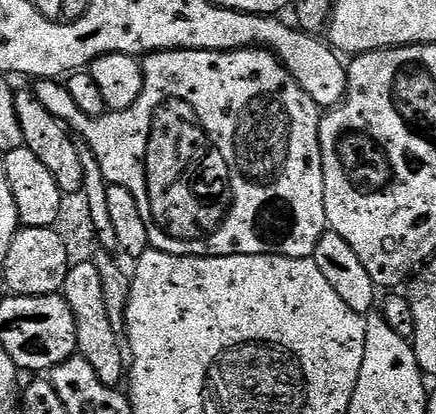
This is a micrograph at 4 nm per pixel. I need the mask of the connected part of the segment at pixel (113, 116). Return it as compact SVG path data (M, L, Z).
M259 46L257 47L241 47L238 51L156 51L141 60L142 68L142 88L136 97L134 103L128 109L123 111L107 110L104 115L88 116L76 105L76 101L72 101L72 97L67 93L65 86L56 79L39 79L33 84L32 90L34 96L40 101L40 105L44 105L44 109L48 109L48 113L52 113L52 117L56 117L62 124L65 124L71 132L80 134L86 138L86 147L88 151L94 155L99 163L100 173L103 174L107 184L123 187L128 189L128 193L132 193L132 197L136 201L136 209L140 209L140 221L144 221L144 229L148 233L148 241L150 247L156 251L163 251L169 255L195 255L196 257L224 257L225 255L283 255L284 257L292 257L293 259L309 259L313 256L316 249L316 241L321 237L322 232L327 230L326 214L324 213L324 201L322 200L322 154L318 148L318 121L320 118L320 108L318 104L312 101L312 97L308 97L308 93L304 93L304 89L300 89L300 85L288 73L281 61L272 54Z

